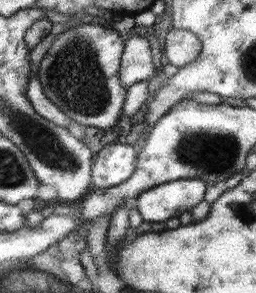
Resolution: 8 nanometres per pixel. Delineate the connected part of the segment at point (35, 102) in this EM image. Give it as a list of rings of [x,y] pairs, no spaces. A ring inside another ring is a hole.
[[[33,71],[29,72],[27,78],[27,86],[25,86],[25,97],[29,101],[29,105],[33,107],[33,111],[43,117],[45,120],[57,124],[57,126],[65,127],[69,124],[70,119],[65,113],[61,112],[46,96],[43,94],[43,88],[37,80],[37,74]]]

